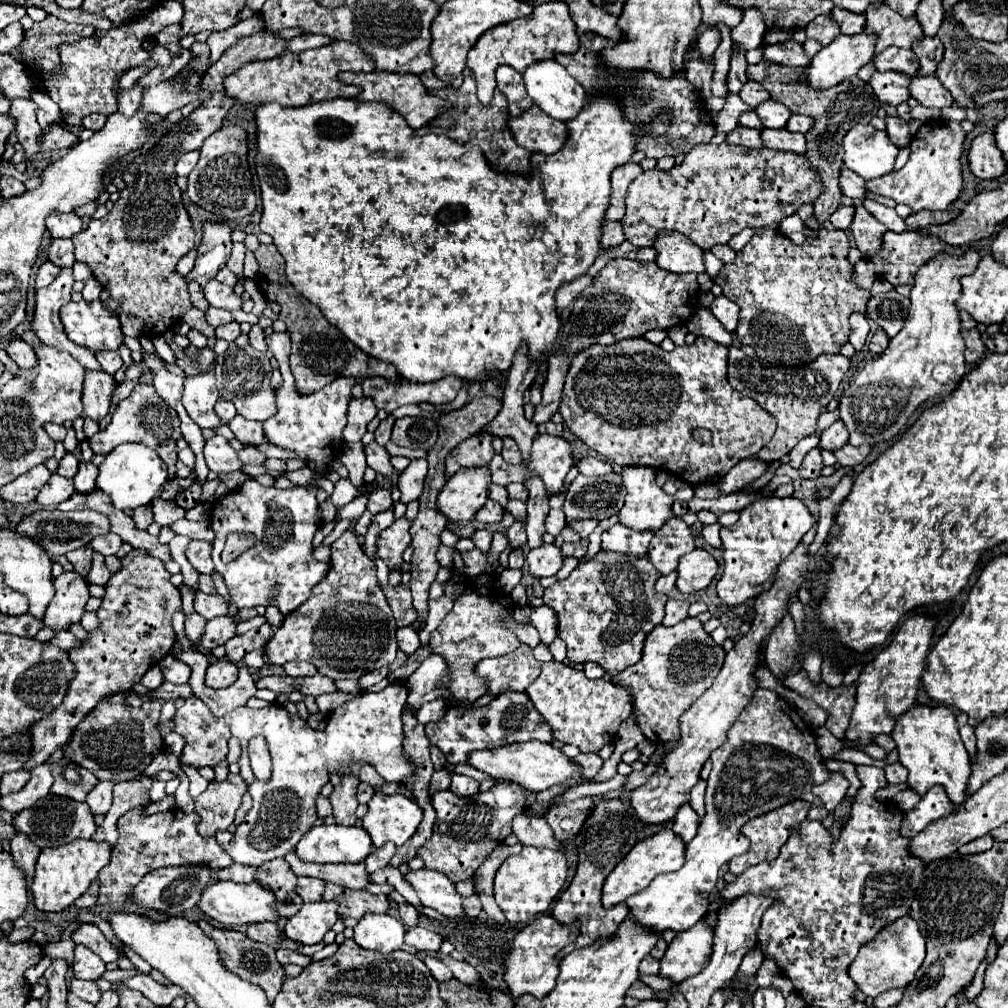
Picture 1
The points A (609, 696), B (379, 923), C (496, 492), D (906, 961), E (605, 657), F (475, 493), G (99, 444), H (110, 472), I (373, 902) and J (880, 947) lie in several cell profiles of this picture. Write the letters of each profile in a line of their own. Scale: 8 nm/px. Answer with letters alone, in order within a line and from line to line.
A
B
C
D J
E
F
G
H
I

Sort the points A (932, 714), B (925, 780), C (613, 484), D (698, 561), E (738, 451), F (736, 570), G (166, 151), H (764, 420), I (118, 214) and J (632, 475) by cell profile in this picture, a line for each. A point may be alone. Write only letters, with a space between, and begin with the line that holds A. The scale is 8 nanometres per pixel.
A B
C
D
E H
F
G I
J

